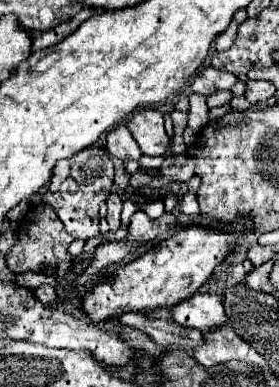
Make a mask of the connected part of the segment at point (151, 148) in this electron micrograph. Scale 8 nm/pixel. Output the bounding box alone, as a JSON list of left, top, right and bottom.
[127,108,169,156]

